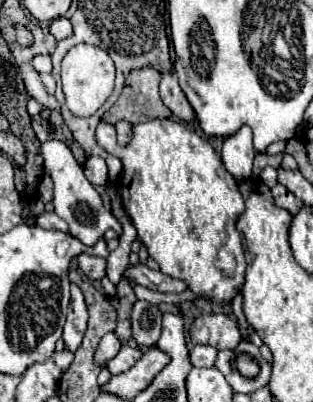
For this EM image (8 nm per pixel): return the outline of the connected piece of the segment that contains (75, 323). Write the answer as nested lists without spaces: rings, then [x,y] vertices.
[[[76,283],[70,285],[70,291],[72,291],[72,311],[68,311],[68,319],[66,319],[66,325],[64,325],[64,343],[66,343],[66,349],[70,351],[76,351],[80,341],[82,341],[82,335],[86,331],[86,321],[88,321],[88,311],[86,311],[86,303],[84,303],[84,295],[80,291],[80,287]]]

